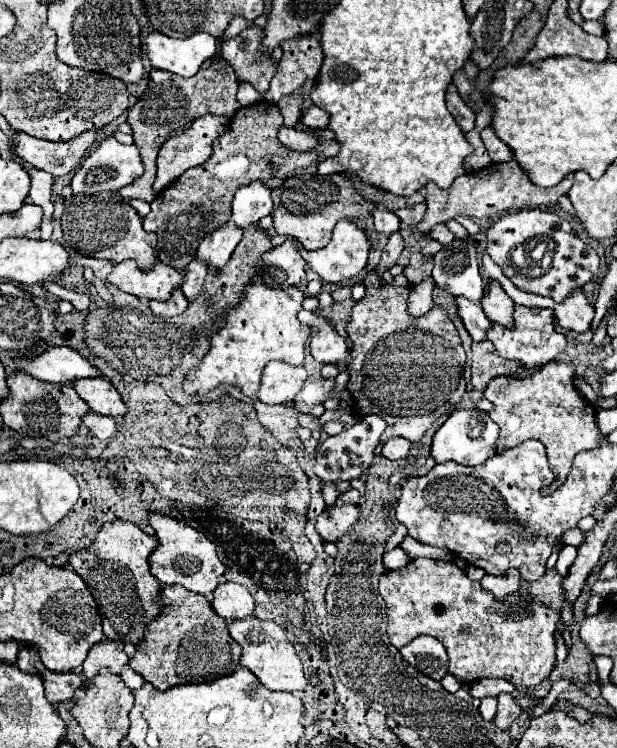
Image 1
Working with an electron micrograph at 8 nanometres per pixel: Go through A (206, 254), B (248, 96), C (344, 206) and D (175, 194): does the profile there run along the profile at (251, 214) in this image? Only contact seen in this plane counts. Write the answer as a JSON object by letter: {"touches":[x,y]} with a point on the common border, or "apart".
{"A":{"touches":[236,224]},"B":"apart","C":{"touches":[271,201]},"D":{"touches":[245,185]}}

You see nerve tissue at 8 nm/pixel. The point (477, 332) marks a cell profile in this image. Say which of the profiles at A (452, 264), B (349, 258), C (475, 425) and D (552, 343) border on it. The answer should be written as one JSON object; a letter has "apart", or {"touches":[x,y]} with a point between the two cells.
{"A":{"touches":[467,298]},"B":"apart","C":"apart","D":{"touches":[488,329]}}

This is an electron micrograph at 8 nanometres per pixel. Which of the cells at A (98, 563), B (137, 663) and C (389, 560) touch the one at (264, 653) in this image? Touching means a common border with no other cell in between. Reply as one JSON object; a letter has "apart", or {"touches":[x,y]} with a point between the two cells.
{"A":"apart","B":{"touches":[234,641]},"C":"apart"}

